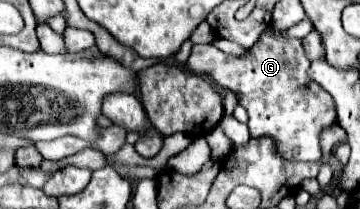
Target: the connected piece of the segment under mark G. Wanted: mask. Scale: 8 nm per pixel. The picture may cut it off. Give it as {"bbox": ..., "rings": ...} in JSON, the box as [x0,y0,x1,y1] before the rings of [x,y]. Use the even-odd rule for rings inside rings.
{"bbox":[187,31,335,161],"rings":[[[265,31],[243,57],[233,57],[215,45],[193,45],[187,61],[189,71],[209,75],[225,89],[241,93],[241,105],[249,113],[251,137],[271,137],[275,151],[283,159],[317,161],[321,159],[319,133],[335,123],[333,97],[307,77],[309,59],[299,57],[299,39],[273,37]]]}

